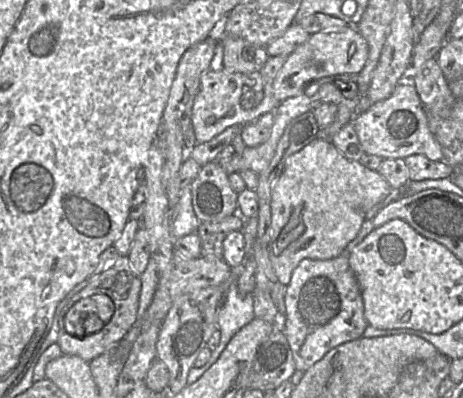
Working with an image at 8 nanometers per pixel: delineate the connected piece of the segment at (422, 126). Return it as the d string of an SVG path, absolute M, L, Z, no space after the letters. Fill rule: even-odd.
M408 75L397 85L390 97L374 103L366 111L355 116L352 124L366 155L383 159L405 159L419 154L432 161L443 159L440 145L429 130L423 104Z

